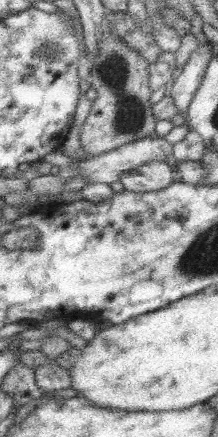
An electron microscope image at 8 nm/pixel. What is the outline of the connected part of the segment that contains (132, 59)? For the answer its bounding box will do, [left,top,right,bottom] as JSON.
[81,25,158,156]

